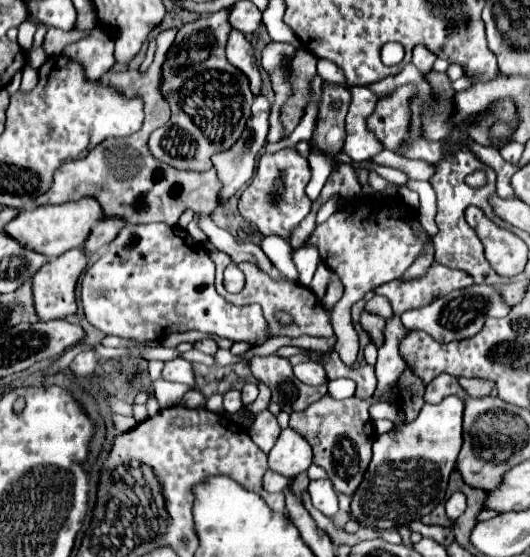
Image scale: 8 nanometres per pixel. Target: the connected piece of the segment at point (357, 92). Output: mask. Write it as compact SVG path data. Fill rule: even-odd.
M352 87L352 101L345 118L346 139L344 151L354 161L364 161L376 157L382 151L380 141L372 137L368 129L368 117L376 107L378 97L366 87Z

